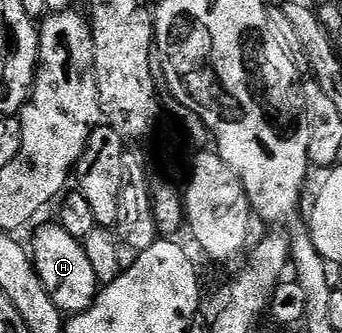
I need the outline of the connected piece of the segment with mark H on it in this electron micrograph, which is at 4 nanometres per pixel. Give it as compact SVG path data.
M61 223L46 224L35 234L32 259L34 269L40 274L40 282L44 282L44 290L48 290L52 302L56 302L63 314L83 312L88 310L88 306L92 306L100 291L98 279L88 262L88 254L82 241L68 234Z

